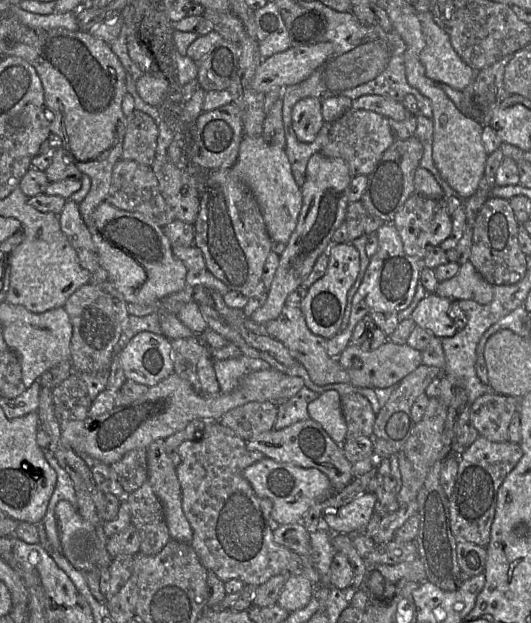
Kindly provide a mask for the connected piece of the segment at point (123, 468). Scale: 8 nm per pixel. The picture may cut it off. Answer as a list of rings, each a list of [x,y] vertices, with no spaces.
[[[134,449],[110,465],[126,495],[134,492],[147,481],[146,449]]]

